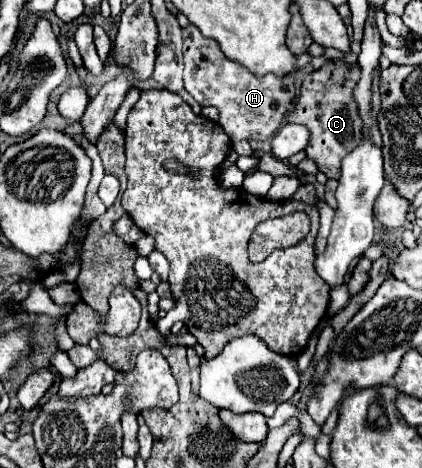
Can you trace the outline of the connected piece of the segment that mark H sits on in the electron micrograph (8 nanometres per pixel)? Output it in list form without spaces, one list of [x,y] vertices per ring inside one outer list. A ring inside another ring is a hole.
[[[192,24],[182,28],[182,38],[184,38],[184,46],[182,46],[182,54],[184,54],[184,88],[192,94],[192,98],[202,106],[214,106],[214,108],[220,110],[220,120],[218,122],[224,128],[224,132],[230,136],[230,140],[234,140],[234,142],[242,140],[242,138],[268,140],[280,128],[280,124],[284,122],[284,116],[292,108],[292,100],[296,98],[294,76],[292,74],[286,74],[286,76],[266,74],[266,76],[258,78],[248,68],[244,68],[240,62],[230,60],[228,56],[224,56],[218,42],[212,40],[212,38],[204,38]]]

